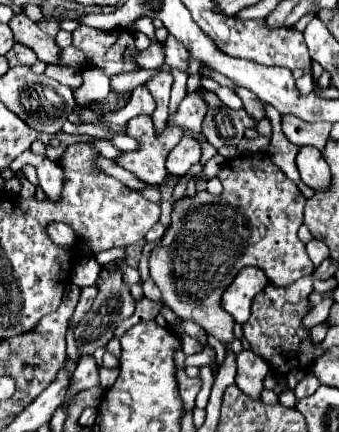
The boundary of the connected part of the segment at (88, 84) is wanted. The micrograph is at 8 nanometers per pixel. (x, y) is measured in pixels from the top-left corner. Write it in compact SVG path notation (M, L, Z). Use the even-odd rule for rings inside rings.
M88 66L84 68L84 72L82 72L82 86L74 92L78 110L68 116L68 120L70 120L72 124L82 124L82 120L80 120L82 110L86 110L94 100L100 100L102 96L106 96L106 92L110 90L110 86L104 86L104 84L106 84L108 80L110 80L110 78L104 76L102 70L88 68ZM98 80L100 80L100 84L98 84Z

